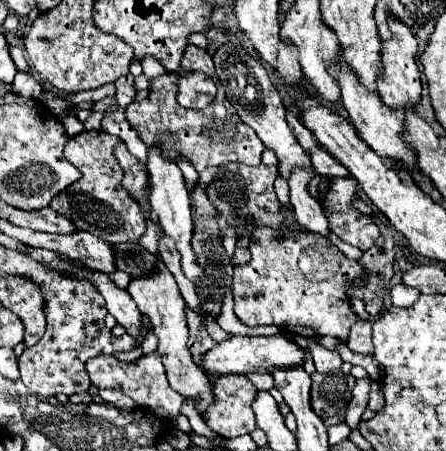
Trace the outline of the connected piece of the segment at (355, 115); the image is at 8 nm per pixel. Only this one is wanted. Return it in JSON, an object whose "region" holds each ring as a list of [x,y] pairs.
{"region":[[[342,48],[336,54],[336,64],[328,64],[328,72],[332,74],[332,78],[338,80],[340,88],[342,88],[342,104],[348,110],[348,118],[350,122],[360,130],[360,138],[364,138],[364,142],[368,146],[372,146],[372,150],[376,150],[376,154],[386,156],[396,160],[400,166],[404,166],[406,170],[416,168],[416,156],[414,152],[408,148],[408,144],[400,138],[402,132],[402,118],[404,114],[400,114],[400,110],[394,110],[390,106],[386,106],[380,98],[378,92],[372,92],[368,88],[362,86],[358,74],[352,70],[352,66],[348,66],[348,62],[342,58]]]}

